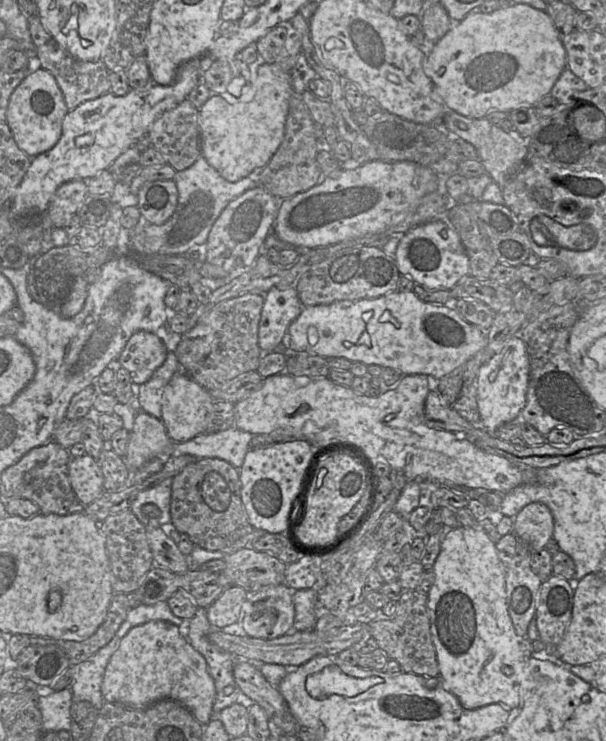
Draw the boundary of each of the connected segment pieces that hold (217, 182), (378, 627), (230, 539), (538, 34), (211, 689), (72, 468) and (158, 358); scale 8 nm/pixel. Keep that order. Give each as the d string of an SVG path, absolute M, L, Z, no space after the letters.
M202 156L189 168L178 171L173 181L178 189L178 204L173 216L163 225L154 225L142 215L138 224L128 234L129 253L134 255L183 255L191 247L207 242L209 232L227 205L257 183L250 177L237 182L225 180Z
M417 590L404 591L393 617L378 618L369 624L369 633L389 659L396 660L403 672L439 677L439 667L430 630L427 594Z
M218 458L198 459L188 464L179 474L173 477L170 515L174 528L179 533L186 534L195 546L224 554L232 554L248 547L251 534L255 530L248 520L241 500L239 469Z
M515 3L491 13L471 11L427 51L423 71L434 84L437 95L458 114L481 119L493 111L510 112L531 107L550 91L566 67L566 51L556 27L546 11Z
M149 621L128 631L106 666L101 693L105 702L131 709L144 709L160 700L173 700L188 708L195 719L203 725L215 717L213 704L216 690L206 660L180 634L178 626L167 621Z
M92 456L71 458L68 471L71 487L83 505L90 505L105 491L102 470Z
M137 331L126 343L118 360L129 372L132 382L142 385L164 363L167 353L166 343L156 333Z

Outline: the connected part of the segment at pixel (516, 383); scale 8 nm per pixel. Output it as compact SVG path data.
M516 335L505 341L501 350L495 353L479 368L477 375L477 405L483 429L494 435L496 429L518 418L526 404L530 373L530 362L525 342Z

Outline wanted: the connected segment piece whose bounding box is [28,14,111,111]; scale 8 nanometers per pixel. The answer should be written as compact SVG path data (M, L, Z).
M37 14L28 16L28 25L33 43L37 47L41 68L49 71L55 77L69 111L111 90L110 71L102 59L83 61L73 57L46 30Z

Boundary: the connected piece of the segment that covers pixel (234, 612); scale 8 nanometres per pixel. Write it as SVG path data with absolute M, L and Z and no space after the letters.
M229 586L206 608L207 619L214 627L226 627L239 621L248 592L240 586Z

